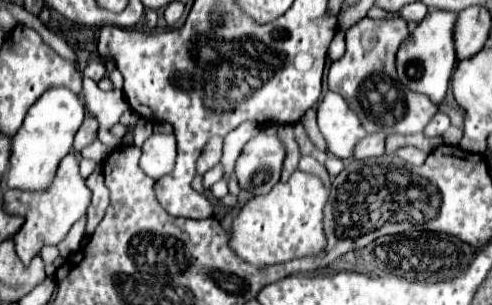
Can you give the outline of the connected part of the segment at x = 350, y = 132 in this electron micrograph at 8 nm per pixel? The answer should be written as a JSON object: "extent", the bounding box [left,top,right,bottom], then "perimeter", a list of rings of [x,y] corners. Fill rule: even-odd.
{"extent":[318,91,366,159],"perimeter":[[[328,91],[320,101],[318,127],[328,141],[328,153],[340,159],[350,159],[354,155],[354,147],[366,137],[358,115],[350,111],[342,95],[332,91]]]}

